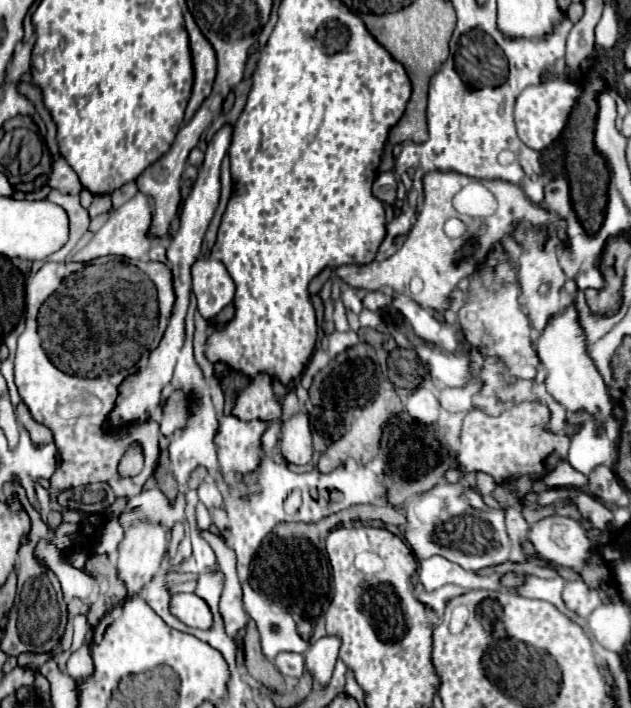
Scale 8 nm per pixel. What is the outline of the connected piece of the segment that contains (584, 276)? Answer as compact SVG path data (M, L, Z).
M592 268L592 270L582 272L582 274L578 276L576 284L578 284L580 290L586 290L586 288L596 288L596 290L600 290L600 288L604 286L604 276L600 274L598 268Z

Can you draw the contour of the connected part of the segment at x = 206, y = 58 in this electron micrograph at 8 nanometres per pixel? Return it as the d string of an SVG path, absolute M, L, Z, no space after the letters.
M184 10L184 18L186 18L188 36L190 36L192 60L194 60L194 88L192 88L192 96L184 116L184 122L188 122L212 90L212 82L216 76L216 52L212 44L206 40L206 36L202 36L198 24L194 22L194 16L188 10Z

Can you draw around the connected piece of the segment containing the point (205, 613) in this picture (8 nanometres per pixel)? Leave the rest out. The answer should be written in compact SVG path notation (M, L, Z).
M194 592L174 594L170 600L170 610L174 616L178 616L184 624L188 624L192 628L208 630L214 622L208 604L200 596L196 596Z

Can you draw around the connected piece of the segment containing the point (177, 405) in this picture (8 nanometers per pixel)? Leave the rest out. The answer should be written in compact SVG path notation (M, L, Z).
M172 392L168 398L168 404L164 406L164 414L160 418L160 432L164 436L170 436L174 430L180 430L186 426L188 420L188 396L184 392Z

